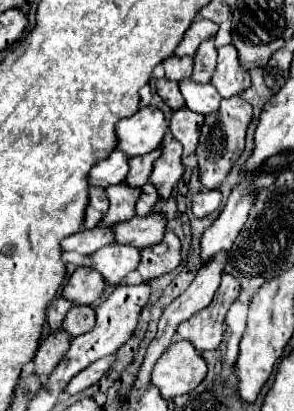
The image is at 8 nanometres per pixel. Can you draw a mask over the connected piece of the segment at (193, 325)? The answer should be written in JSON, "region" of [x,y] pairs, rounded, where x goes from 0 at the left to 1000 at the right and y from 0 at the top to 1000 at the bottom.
{"region":[[[755,667],[755,686],[707,749],[660,764],[646,779],[605,793],[599,818],[639,827],[673,856],[735,852],[762,813],[762,769],[782,740],[810,725],[816,691],[782,667]]]}

